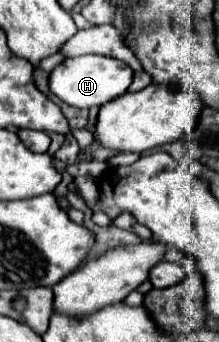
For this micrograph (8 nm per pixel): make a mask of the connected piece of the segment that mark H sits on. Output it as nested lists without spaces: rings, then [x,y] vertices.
[[[79,55],[79,57],[67,57],[65,63],[53,69],[49,87],[67,105],[89,109],[89,107],[101,107],[103,103],[109,103],[111,99],[117,99],[123,93],[127,93],[131,81],[133,81],[133,69],[127,63],[105,55]]]

